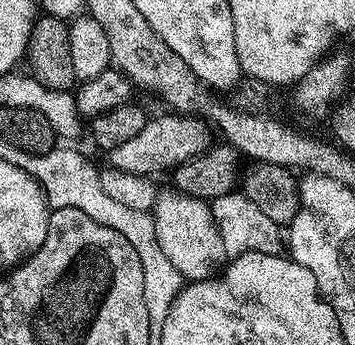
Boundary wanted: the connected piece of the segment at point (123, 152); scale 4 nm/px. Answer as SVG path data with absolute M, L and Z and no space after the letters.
M168 112L158 118L150 117L145 123L143 132L139 132L132 140L127 140L119 148L108 151L108 165L116 170L135 172L146 176L157 176L160 170L173 172L193 158L209 150L210 123L197 116L186 116L180 112Z

